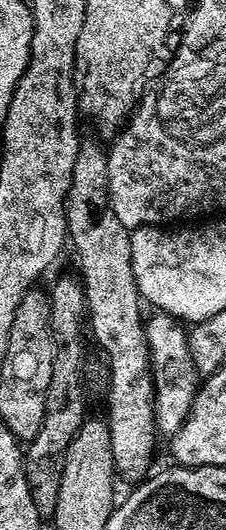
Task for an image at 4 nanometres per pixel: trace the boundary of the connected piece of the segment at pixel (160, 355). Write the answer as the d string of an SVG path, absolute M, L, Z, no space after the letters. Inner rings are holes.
M153 313L145 323L145 340L149 342L152 353L152 372L154 385L154 417L158 432L162 436L176 436L185 424L189 412L193 409L193 401L198 398L197 362L193 359L193 348L186 328L172 315Z

